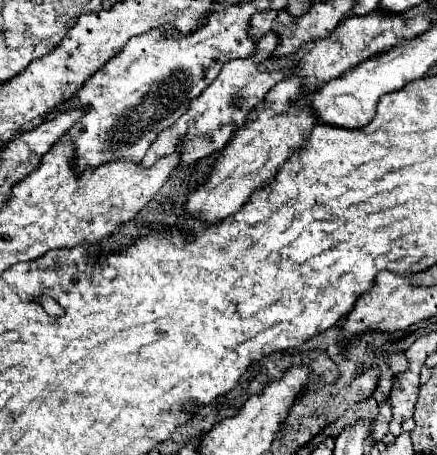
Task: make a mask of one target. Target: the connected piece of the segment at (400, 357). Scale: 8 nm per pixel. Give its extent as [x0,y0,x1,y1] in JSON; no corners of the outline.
[385,354,407,374]

